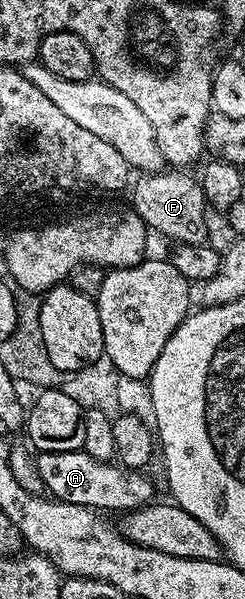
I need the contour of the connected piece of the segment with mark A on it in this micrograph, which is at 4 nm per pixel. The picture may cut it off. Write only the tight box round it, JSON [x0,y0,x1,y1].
[35,450,155,513]

